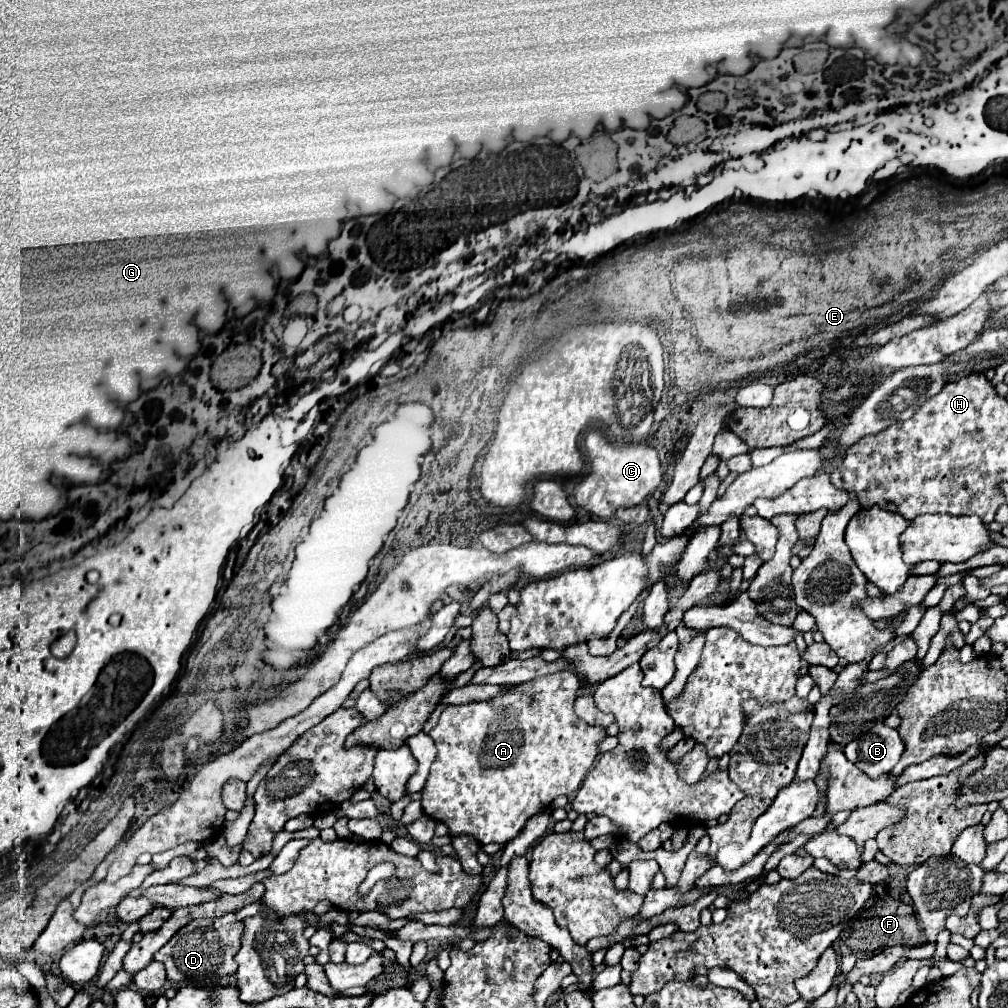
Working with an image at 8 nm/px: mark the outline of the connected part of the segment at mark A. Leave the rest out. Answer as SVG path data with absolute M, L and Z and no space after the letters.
M558 671L554 675L522 683L490 703L448 705L442 711L438 725L428 733L434 739L438 753L420 797L424 813L442 821L448 827L450 837L470 835L480 845L506 845L522 831L532 815L544 811L558 795L572 795L594 765L598 755L596 743L606 737L602 727L586 725L574 715L572 707L578 689L580 679L574 673Z

